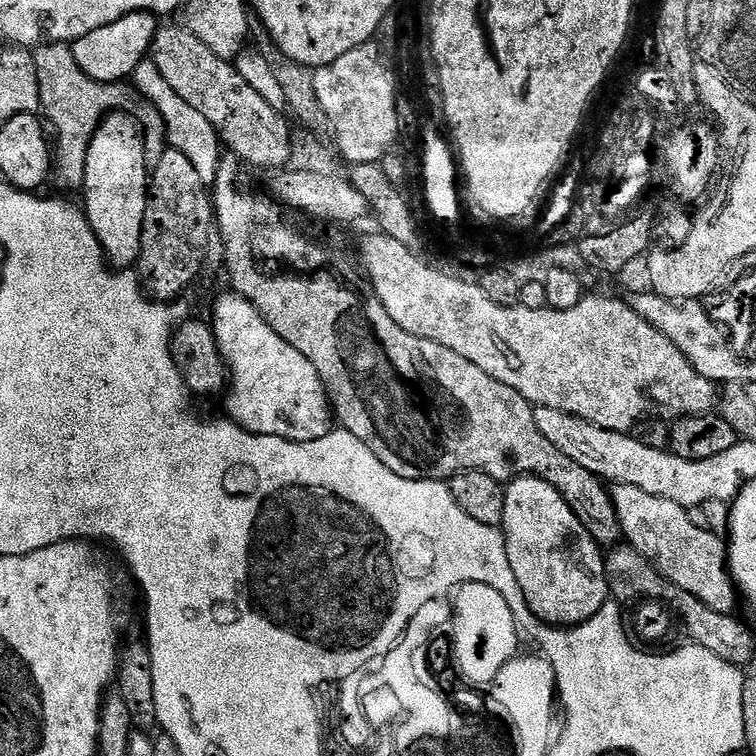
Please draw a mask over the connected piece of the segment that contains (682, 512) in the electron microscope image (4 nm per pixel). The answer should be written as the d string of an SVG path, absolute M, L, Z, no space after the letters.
M615 485L611 489L612 501L616 503L616 513L623 539L638 554L645 556L661 574L674 586L686 594L694 594L710 610L735 613L738 593L728 571L728 553L721 537L708 529L699 529L690 522L688 509L670 498L658 498L638 490L638 486Z

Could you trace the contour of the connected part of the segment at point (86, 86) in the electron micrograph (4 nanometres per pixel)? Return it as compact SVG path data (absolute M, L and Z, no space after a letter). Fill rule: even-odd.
M45 43L35 49L34 55L36 57L36 73L40 83L40 107L46 120L46 115L48 115L49 121L47 120L47 123L50 128L50 123L52 123L52 128L56 131L56 140L54 136L54 176L57 176L68 188L83 189L84 167L86 166L86 154L90 142L108 113L131 109L132 96L134 97L133 89L124 82L103 84L86 74L82 74L78 62L74 62L74 54L69 45Z

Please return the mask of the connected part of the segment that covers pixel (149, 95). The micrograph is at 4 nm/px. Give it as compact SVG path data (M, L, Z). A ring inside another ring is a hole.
M146 58L136 67L134 88L139 95L140 92L144 95L143 99L147 103L155 106L162 114L164 130L168 134L168 147L178 150L178 154L183 154L189 159L204 184L215 185L222 159L222 145L220 135L216 133L214 126L210 126L210 122L206 122L205 116L198 114L194 106L189 106L185 100L178 98L178 94L174 94L170 82L162 78L162 70L154 66L151 58Z

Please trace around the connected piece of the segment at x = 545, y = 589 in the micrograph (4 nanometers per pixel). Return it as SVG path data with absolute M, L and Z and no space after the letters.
M517 476L505 487L506 510L502 531L506 558L510 558L510 570L514 570L514 578L520 583L522 598L528 600L530 610L542 623L553 628L575 628L586 622L604 604L609 603L610 593L608 579L604 569L605 553L594 538L578 522L578 514L570 510L566 498L550 486L550 482L540 480L536 476Z

